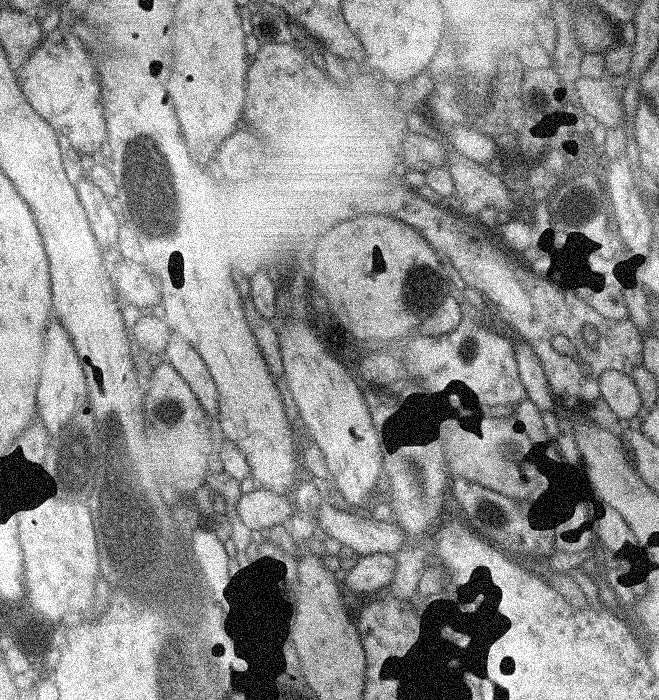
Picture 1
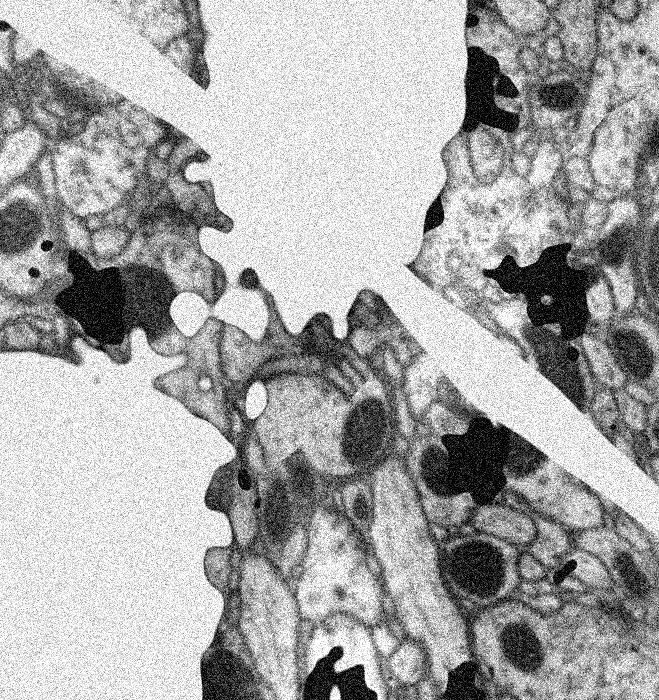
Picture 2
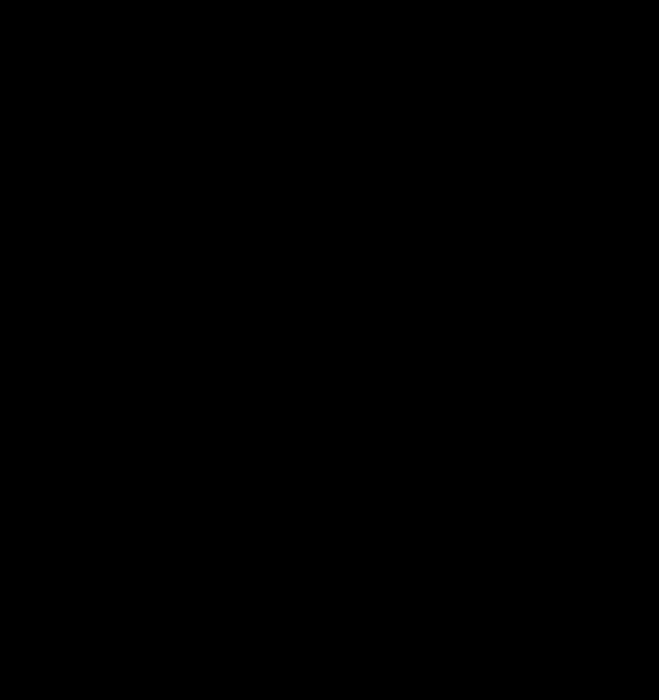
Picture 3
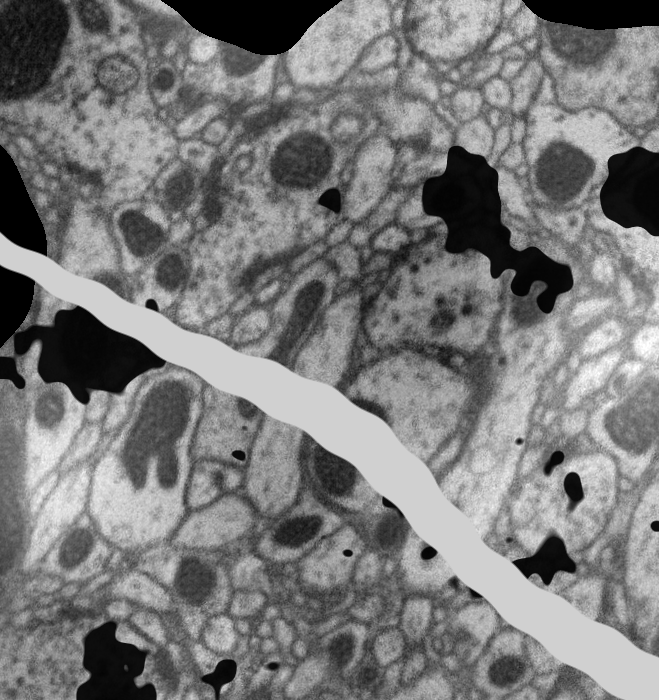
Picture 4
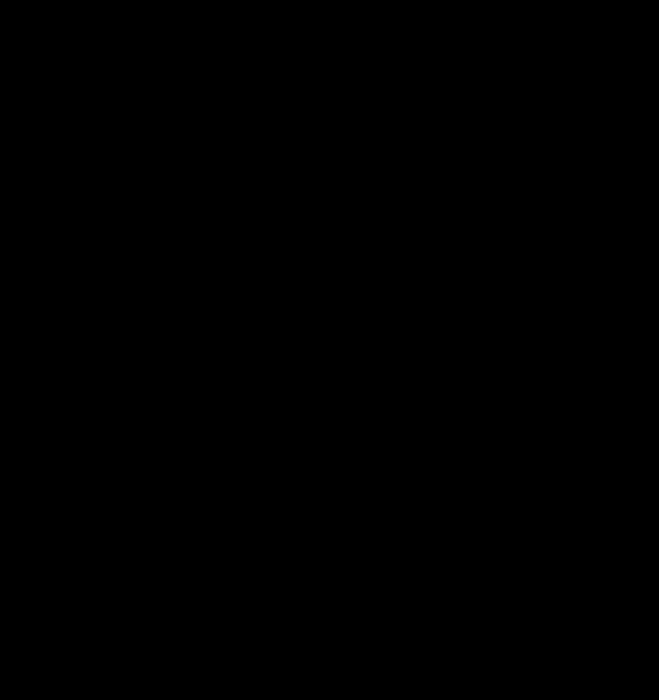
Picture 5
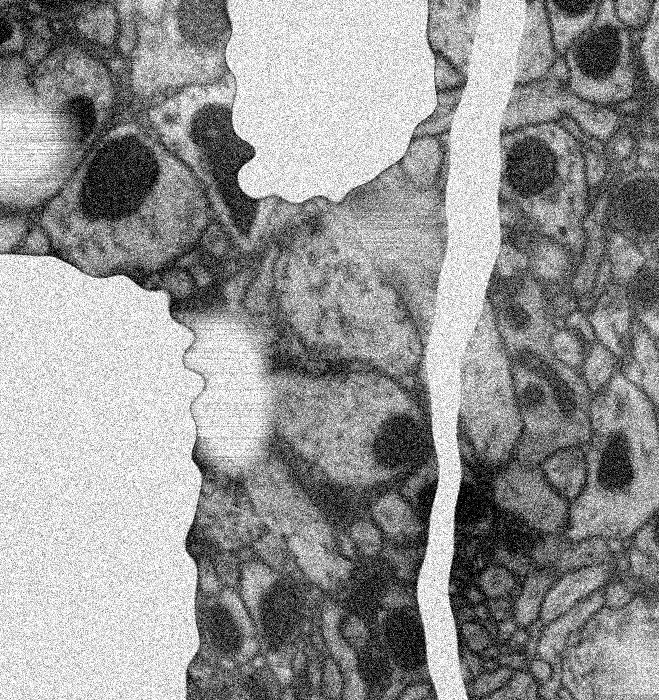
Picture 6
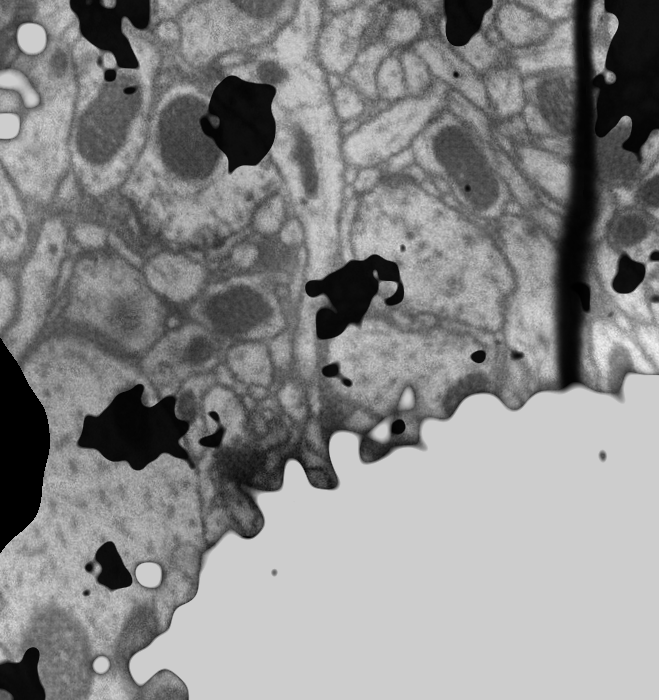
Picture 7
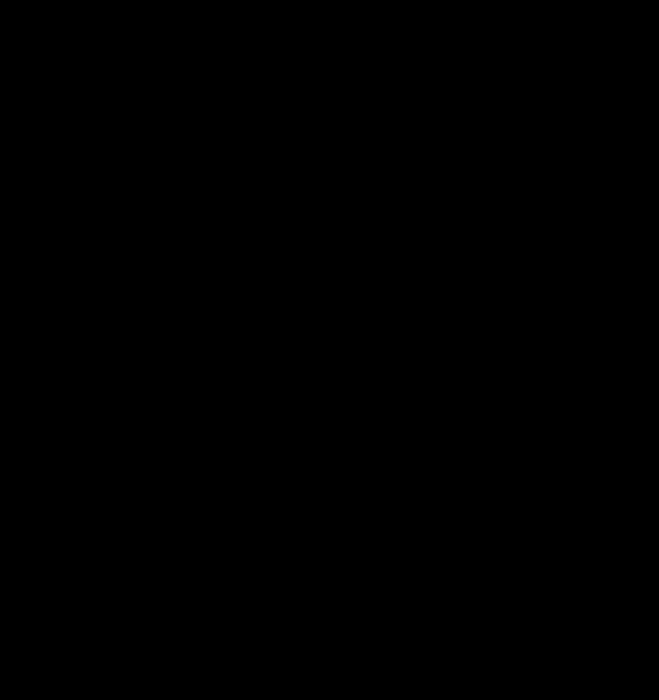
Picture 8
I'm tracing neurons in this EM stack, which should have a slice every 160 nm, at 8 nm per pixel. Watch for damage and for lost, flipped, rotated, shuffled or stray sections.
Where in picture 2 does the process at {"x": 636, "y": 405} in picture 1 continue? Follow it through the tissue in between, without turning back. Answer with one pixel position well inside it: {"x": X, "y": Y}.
{"x": 555, "y": 364}

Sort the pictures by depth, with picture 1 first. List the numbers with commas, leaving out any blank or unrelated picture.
1, 2, 4, 6, 7

